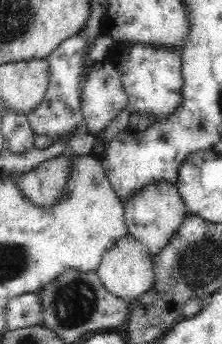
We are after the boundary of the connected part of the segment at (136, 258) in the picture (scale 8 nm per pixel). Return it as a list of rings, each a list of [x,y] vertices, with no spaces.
[[[126,234],[105,251],[96,273],[106,290],[130,302],[153,286],[155,276],[151,259],[152,255],[143,244]]]

